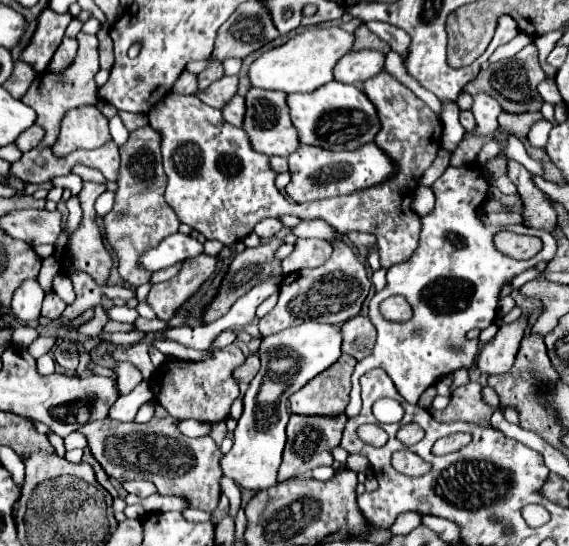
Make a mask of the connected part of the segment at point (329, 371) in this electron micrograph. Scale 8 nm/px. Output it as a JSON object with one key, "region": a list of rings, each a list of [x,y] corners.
{"region":[[[342,354],[342,360],[338,360],[338,364],[332,364],[314,380],[310,380],[310,384],[292,394],[292,412],[306,416],[338,416],[340,412],[344,414],[352,388],[350,376],[354,372],[354,366],[356,360],[350,354]]]}

